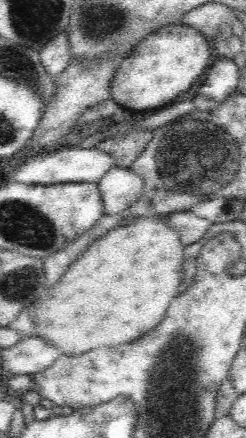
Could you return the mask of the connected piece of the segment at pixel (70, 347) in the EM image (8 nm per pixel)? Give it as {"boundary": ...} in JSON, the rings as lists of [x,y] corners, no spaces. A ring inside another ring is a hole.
{"boundary":[[[134,218],[110,230],[93,242],[87,252],[69,266],[65,276],[61,276],[47,296],[41,298],[41,306],[35,308],[35,335],[57,347],[65,356],[77,356],[99,346],[119,346],[141,338],[161,322],[169,302],[179,294],[183,248],[185,245],[181,243],[179,233],[165,218]]]}

